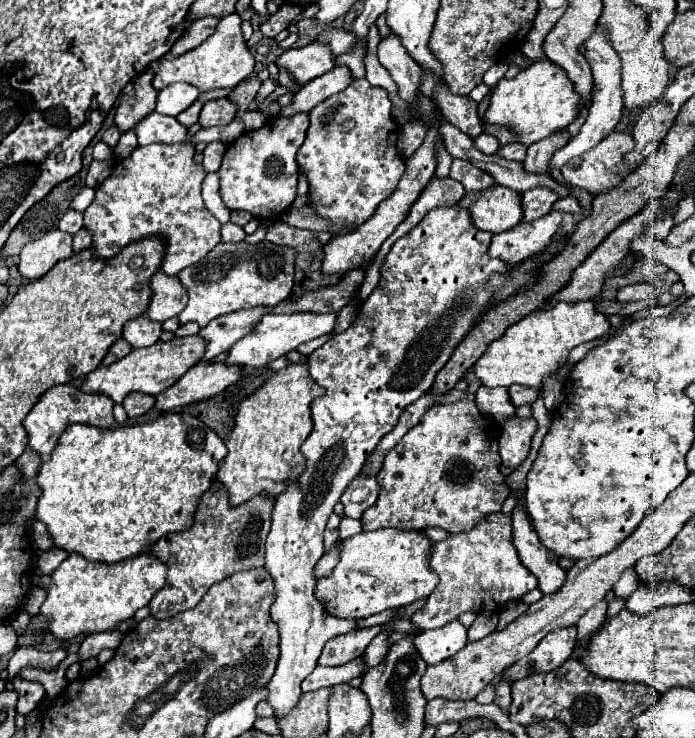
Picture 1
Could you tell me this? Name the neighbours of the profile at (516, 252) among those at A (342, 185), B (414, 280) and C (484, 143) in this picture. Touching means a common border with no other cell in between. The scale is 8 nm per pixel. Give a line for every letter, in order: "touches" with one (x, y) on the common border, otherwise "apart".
A: apart
B: touches (495, 257)
C: apart

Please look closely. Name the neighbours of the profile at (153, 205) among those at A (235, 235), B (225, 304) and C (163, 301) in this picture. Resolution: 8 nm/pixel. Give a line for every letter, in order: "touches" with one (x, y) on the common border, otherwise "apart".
A: touches (220, 232)
B: touches (201, 259)
C: touches (167, 273)

